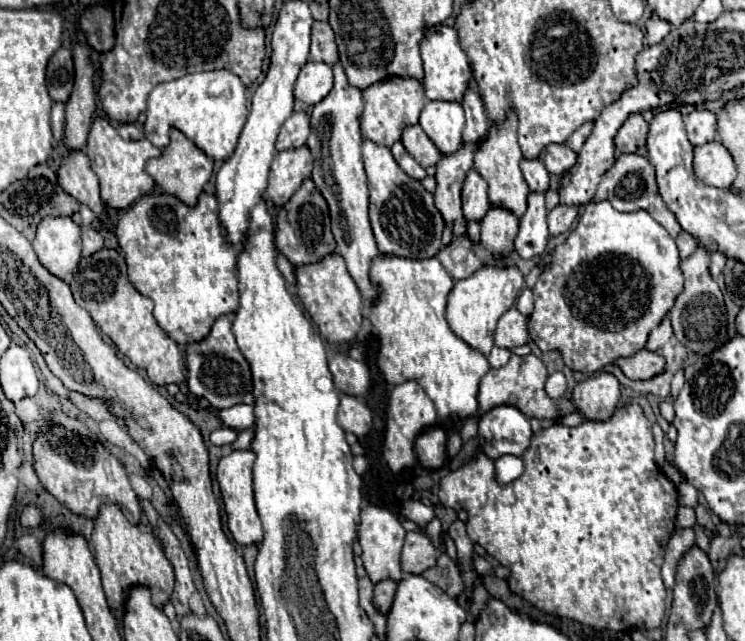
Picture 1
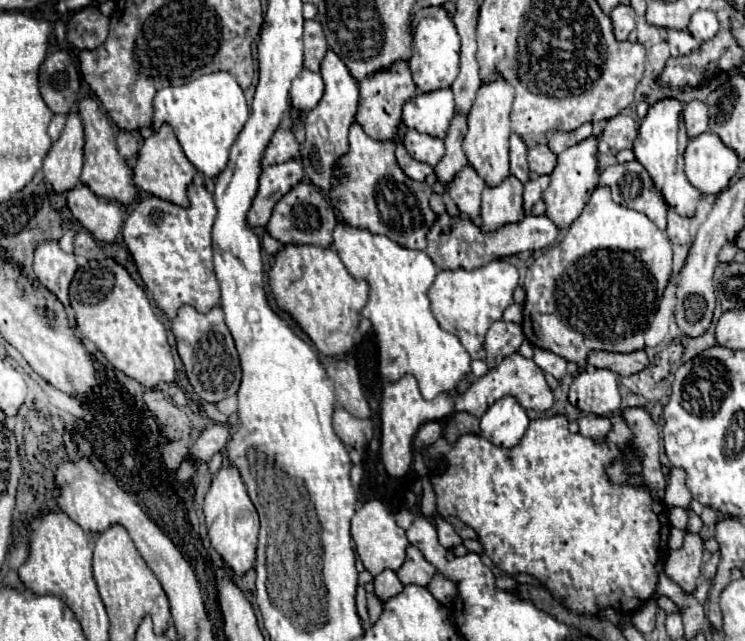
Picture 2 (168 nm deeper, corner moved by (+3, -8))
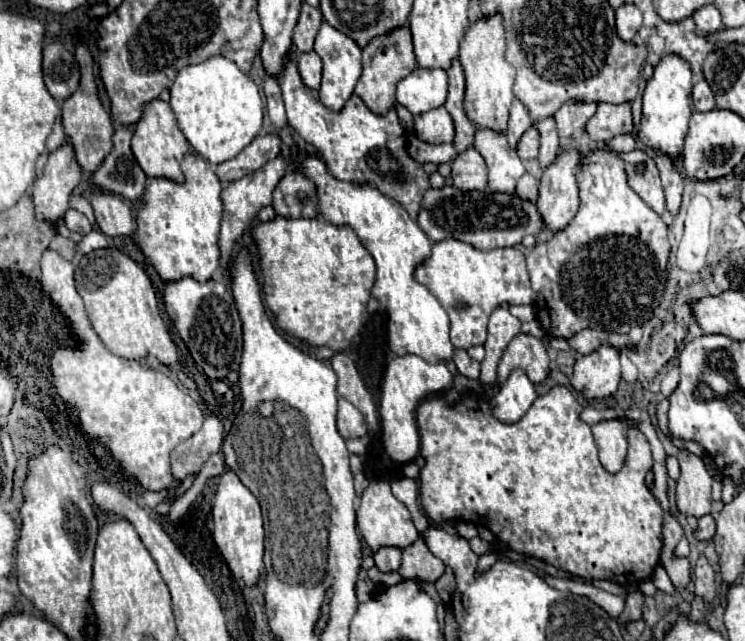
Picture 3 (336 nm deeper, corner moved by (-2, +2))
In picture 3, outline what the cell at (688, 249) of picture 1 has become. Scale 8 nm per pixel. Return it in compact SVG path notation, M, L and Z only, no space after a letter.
M650 151L650 155L652 155L652 159L656 161L656 165L660 169L660 179L662 179L664 193L666 193L666 207L672 215L676 215L678 209L680 209L682 191L684 191L682 173L668 155L664 155L660 151Z

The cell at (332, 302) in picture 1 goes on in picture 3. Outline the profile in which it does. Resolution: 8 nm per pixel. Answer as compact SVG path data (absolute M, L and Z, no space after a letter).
M276 215L266 223L258 223L250 229L250 235L258 249L258 265L262 271L262 293L276 325L290 337L308 343L310 347L330 347L332 351L344 351L354 335L362 327L362 315L370 299L370 291L376 279L374 259L366 247L358 241L356 233L348 225L332 225L318 217L314 219L288 219Z

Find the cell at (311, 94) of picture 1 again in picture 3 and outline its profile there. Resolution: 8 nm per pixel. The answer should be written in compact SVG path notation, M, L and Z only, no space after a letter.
M308 51L308 53L302 53L298 57L298 71L300 71L302 81L306 83L306 87L310 87L310 89L318 89L320 87L322 61L316 55L316 51Z

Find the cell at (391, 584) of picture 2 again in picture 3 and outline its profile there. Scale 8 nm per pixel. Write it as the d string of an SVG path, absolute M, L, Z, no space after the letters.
M380 547L378 551L372 553L374 563L380 571L398 571L400 555L402 555L402 551L398 547Z

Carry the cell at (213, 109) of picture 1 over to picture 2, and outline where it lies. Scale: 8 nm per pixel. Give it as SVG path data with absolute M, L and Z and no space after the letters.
M217 71L201 75L185 87L165 87L157 91L153 99L153 131L163 123L169 123L195 169L207 177L219 175L229 159L229 149L249 119L249 107L243 97L243 89L233 75Z

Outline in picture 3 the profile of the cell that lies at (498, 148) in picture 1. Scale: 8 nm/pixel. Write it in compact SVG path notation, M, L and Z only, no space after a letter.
M494 13L490 17L480 17L470 23L460 41L458 61L462 63L466 75L466 93L464 93L464 109L468 117L474 121L474 127L488 127L506 131L508 109L514 99L512 83L514 83L514 67L504 59L506 39L504 39L504 23L502 15Z

